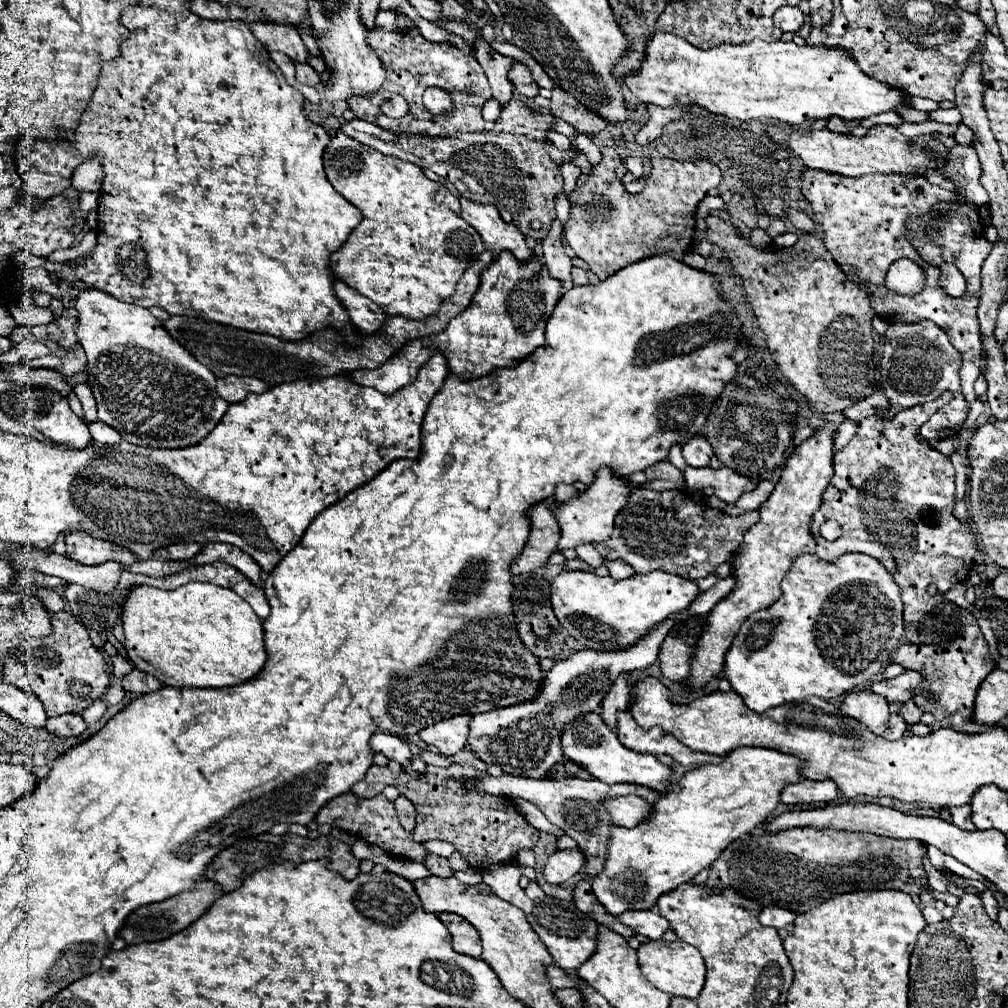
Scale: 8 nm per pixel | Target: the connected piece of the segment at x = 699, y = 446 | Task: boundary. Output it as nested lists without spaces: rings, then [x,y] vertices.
[[[697,436],[697,438],[691,438],[683,446],[683,456],[685,456],[685,462],[689,466],[703,468],[703,466],[709,466],[713,450],[711,450],[711,444],[703,436]]]

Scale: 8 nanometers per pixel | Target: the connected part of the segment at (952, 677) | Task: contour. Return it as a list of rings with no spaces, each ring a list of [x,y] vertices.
[[[961,610],[961,620],[963,620],[961,638],[957,638],[955,642],[943,642],[943,644],[931,644],[931,646],[907,644],[893,654],[893,662],[901,664],[907,670],[923,672],[927,676],[927,684],[931,692],[919,694],[915,698],[915,704],[923,712],[931,712],[935,720],[945,722],[947,726],[961,726],[963,722],[969,722],[973,718],[979,684],[995,668],[995,662],[989,652],[989,644],[981,634],[977,618],[969,610]]]

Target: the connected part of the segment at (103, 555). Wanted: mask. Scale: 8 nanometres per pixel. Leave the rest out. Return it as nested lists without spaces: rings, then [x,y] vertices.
[[[87,532],[67,534],[65,544],[67,544],[67,556],[81,562],[81,564],[87,564],[87,566],[103,564],[107,560],[115,560],[115,562],[121,562],[125,566],[137,562],[137,556],[131,550],[127,550],[119,544],[107,542],[107,540],[93,538]]]

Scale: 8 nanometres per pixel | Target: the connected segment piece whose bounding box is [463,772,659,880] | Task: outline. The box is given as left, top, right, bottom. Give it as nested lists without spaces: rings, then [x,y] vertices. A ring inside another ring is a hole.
[[[479,772],[479,776],[475,778],[467,778],[465,788],[469,790],[481,790],[487,794],[497,794],[497,796],[509,796],[509,798],[521,798],[527,800],[531,804],[535,804],[551,824],[559,826],[567,836],[575,838],[577,844],[581,846],[581,850],[585,852],[585,858],[589,862],[587,866],[587,880],[591,880],[601,868],[603,868],[603,860],[607,856],[607,848],[609,848],[609,836],[611,836],[611,816],[605,808],[605,800],[615,798],[615,796],[623,796],[623,794],[635,794],[645,798],[647,802],[655,802],[657,800],[657,792],[647,788],[647,786],[639,786],[639,784],[605,784],[599,780],[581,780],[581,778],[563,778],[563,780],[547,780],[547,778],[523,778],[523,776],[511,776],[511,774],[503,774],[499,778],[487,774],[487,772]]]

